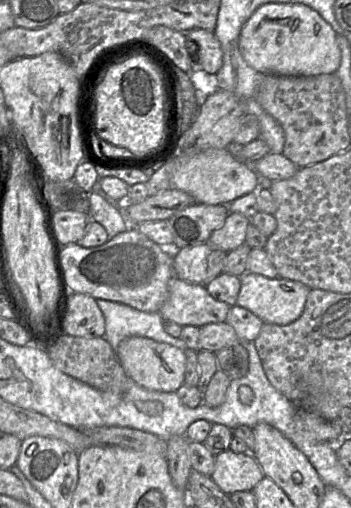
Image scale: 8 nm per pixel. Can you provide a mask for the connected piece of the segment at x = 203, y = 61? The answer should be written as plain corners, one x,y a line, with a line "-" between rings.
194,28
186,32
186,37
198,46
196,54
192,56
197,67
209,74
217,74
222,67
223,52
214,32

